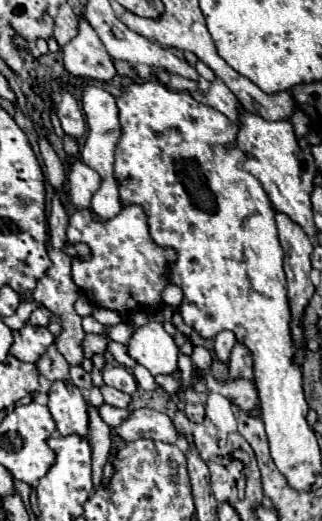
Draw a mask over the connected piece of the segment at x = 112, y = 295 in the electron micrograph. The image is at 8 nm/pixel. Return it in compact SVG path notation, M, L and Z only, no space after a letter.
M122 204L122 210L110 218L110 220L96 220L94 212L90 208L76 210L68 218L66 228L66 244L86 244L90 250L90 258L72 258L72 282L84 292L84 296L96 306L106 310L116 310L120 314L132 314L132 312L154 312L162 304L162 290L168 284L170 266L176 262L176 252L172 248L158 246L150 232L148 232L148 218L144 214L144 208L138 204Z

